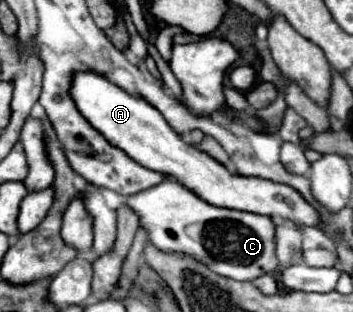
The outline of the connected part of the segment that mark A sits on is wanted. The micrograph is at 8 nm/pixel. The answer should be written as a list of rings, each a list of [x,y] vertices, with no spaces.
[[[78,72],[78,74],[74,74],[70,94],[72,94],[78,110],[82,112],[82,116],[100,134],[104,134],[104,138],[110,144],[122,148],[138,164],[178,180],[180,184],[184,184],[186,188],[196,192],[200,198],[204,198],[208,204],[264,214],[270,218],[282,216],[282,218],[290,218],[298,226],[320,226],[318,212],[294,188],[290,188],[286,184],[262,180],[262,178],[230,174],[212,156],[186,144],[152,104],[148,104],[140,96],[128,94],[120,86],[112,84],[108,78],[104,78],[100,74]]]

